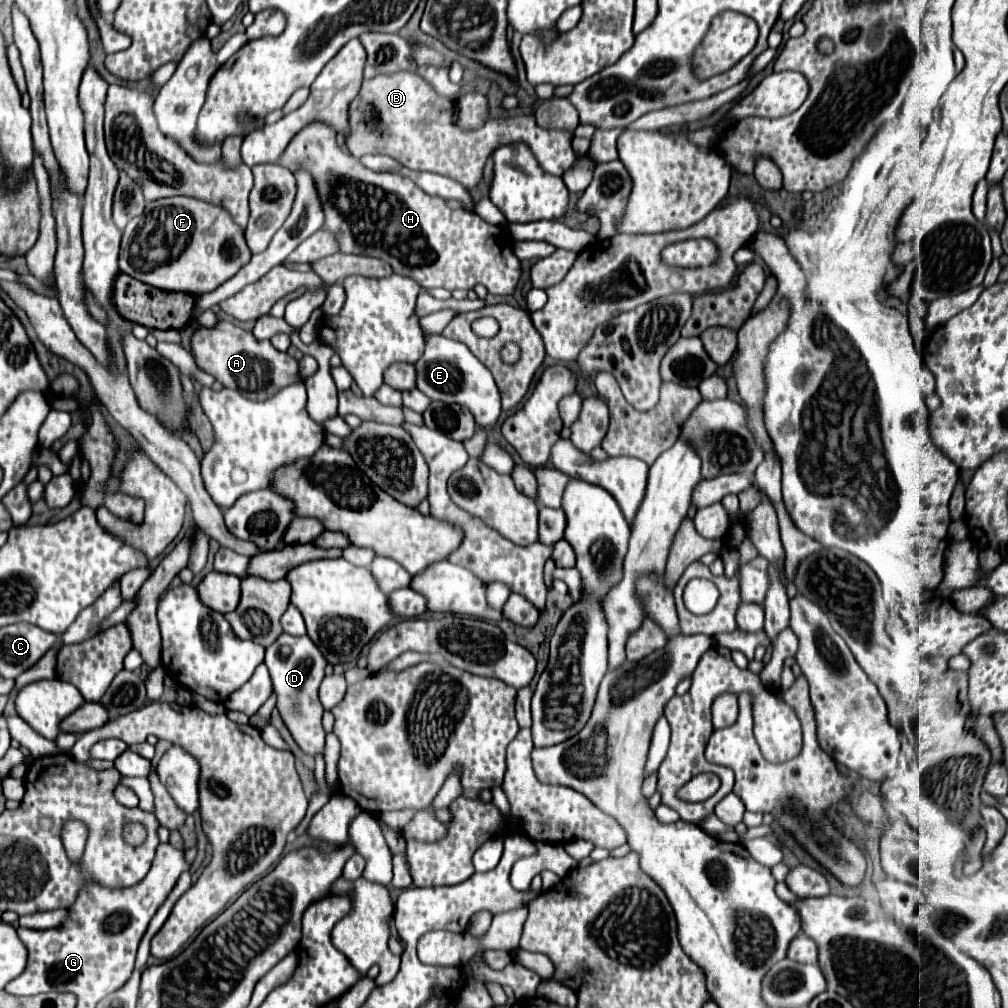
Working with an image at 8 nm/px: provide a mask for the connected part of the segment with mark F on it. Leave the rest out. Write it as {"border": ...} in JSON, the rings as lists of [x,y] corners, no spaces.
{"border":[[[169,197],[147,203],[145,213],[135,217],[123,231],[121,251],[119,251],[119,269],[141,283],[153,285],[165,291],[181,291],[189,295],[203,295],[215,291],[227,279],[231,279],[243,265],[251,259],[251,251],[245,243],[245,233],[239,225],[233,223],[229,213],[217,205],[191,199],[191,197]]]}

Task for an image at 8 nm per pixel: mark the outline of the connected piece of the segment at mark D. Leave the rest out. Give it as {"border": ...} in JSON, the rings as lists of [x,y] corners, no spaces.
{"border":[[[281,633],[277,641],[267,647],[265,665],[269,667],[273,689],[277,693],[277,709],[287,729],[291,731],[293,739],[305,753],[309,755],[321,753],[325,745],[325,731],[321,727],[321,717],[325,709],[317,697],[317,689],[325,677],[327,659],[321,655],[319,647],[307,635],[293,637],[293,635]]]}

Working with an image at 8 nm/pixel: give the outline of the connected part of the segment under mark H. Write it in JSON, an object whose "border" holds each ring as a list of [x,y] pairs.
{"border":[[[311,123],[301,129],[277,161],[291,173],[299,169],[309,171],[317,183],[317,195],[321,195],[321,207],[325,211],[323,229],[337,235],[341,243],[341,253],[367,255],[381,261],[387,261],[395,273],[415,279],[421,287],[445,287],[453,289],[473,289],[481,283],[493,295],[511,295],[519,275],[519,259],[513,253],[513,239],[505,227],[485,223],[477,213],[463,209],[449,209],[441,197],[431,197],[419,189],[409,177],[397,173],[377,173],[369,171],[359,159],[345,155],[335,143],[335,131],[325,123]]]}

